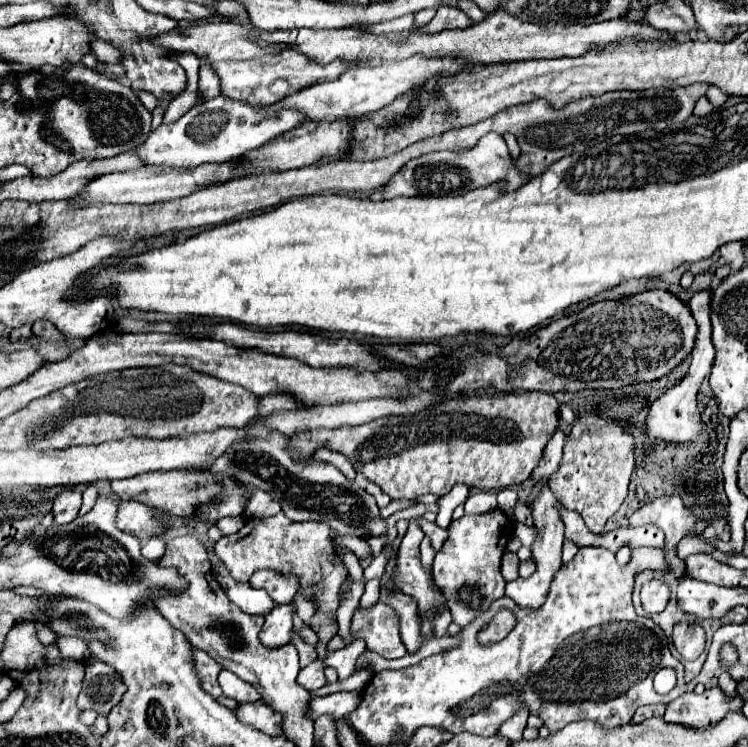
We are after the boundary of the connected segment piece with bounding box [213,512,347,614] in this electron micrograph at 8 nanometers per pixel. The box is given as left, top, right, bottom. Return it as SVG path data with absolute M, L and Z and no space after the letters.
M283 512L271 518L247 520L243 530L223 536L213 546L213 554L225 564L231 578L247 582L257 570L275 570L281 574L295 574L301 594L313 594L317 589L317 613L336 614L339 606L337 592L345 580L347 568L331 558L331 528L323 522L293 522Z

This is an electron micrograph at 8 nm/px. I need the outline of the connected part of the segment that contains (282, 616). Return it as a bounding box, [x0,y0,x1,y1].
[259,604,295,648]

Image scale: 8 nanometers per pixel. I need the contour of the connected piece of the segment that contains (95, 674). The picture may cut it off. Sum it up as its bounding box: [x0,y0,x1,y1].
[77,660,125,714]

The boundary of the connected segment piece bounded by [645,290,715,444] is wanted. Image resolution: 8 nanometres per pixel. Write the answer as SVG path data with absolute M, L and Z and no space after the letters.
M695 292L693 298L689 300L689 308L697 320L699 326L699 334L697 334L697 342L695 348L691 352L691 366L689 372L685 374L685 378L681 382L677 382L673 388L669 388L665 394L661 394L657 400L653 400L649 404L649 412L645 418L645 438L649 442L677 442L677 444L689 444L693 440L699 438L699 434L703 432L703 422L701 422L701 414L697 410L697 392L701 382L705 380L705 376L711 370L713 358L715 358L715 348L711 344L711 322L709 322L709 294Z

